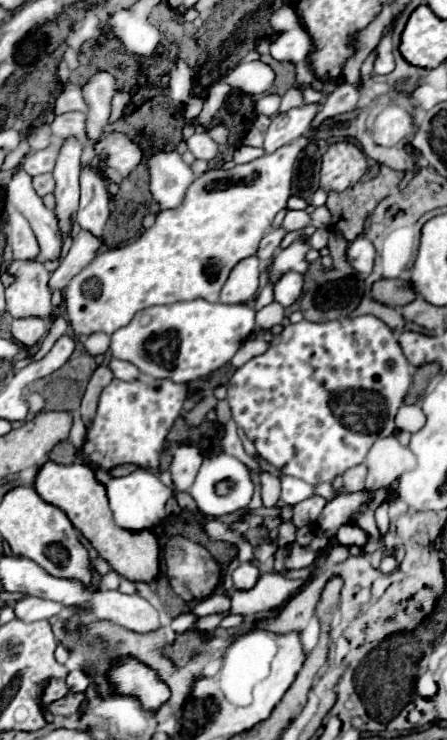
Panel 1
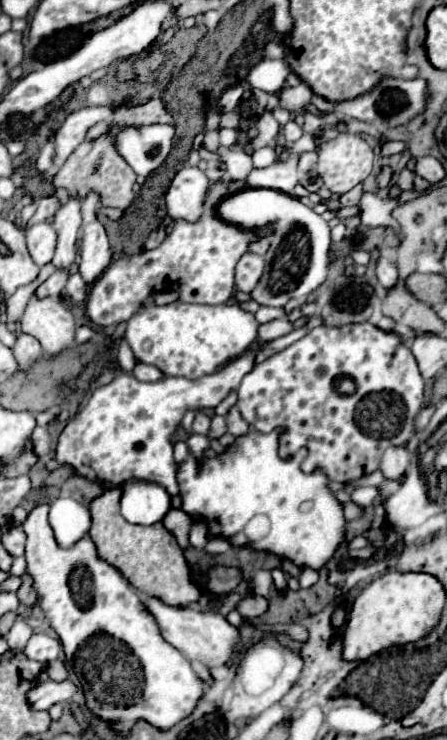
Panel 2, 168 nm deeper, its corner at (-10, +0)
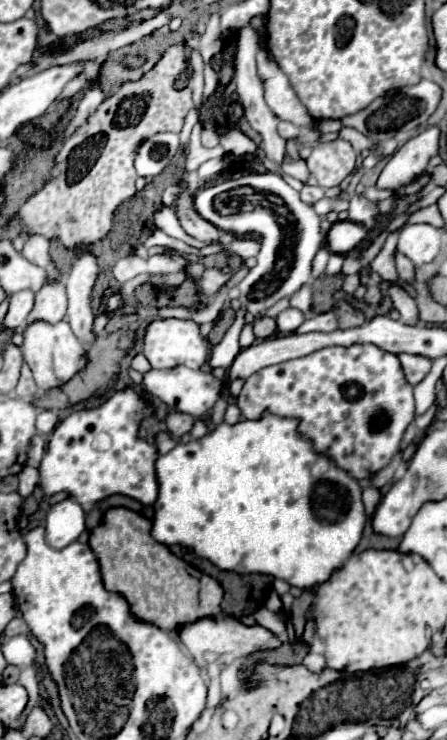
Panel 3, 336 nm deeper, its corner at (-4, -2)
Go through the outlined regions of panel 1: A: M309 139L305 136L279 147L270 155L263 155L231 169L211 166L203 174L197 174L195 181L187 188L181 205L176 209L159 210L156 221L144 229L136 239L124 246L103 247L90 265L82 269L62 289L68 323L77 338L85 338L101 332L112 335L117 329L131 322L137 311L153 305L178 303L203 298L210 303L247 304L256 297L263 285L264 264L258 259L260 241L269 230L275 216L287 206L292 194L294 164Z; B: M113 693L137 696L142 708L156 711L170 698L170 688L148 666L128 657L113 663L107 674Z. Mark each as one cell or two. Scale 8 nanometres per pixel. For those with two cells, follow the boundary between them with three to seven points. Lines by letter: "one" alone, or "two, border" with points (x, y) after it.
A: two, border (255, 256), (243, 258), (233, 267), (222, 284), (218, 301)
B: one

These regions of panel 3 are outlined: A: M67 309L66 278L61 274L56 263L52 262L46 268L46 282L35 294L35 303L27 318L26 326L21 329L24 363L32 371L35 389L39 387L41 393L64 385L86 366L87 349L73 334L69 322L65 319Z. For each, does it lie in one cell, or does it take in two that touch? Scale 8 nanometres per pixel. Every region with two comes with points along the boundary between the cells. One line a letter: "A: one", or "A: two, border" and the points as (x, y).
A: two, border (64, 319), (56, 322), (34, 319), (26, 324)

